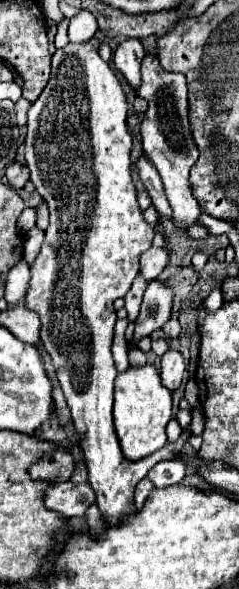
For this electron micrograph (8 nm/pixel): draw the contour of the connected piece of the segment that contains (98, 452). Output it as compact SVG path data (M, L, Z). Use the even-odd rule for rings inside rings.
M98 39L86 43L68 43L52 55L52 75L42 95L28 109L28 131L26 131L26 165L30 169L30 181L48 205L50 225L44 231L44 243L30 265L30 283L24 297L26 309L40 317L40 341L52 357L58 381L62 385L66 403L72 411L72 421L82 437L82 453L88 467L88 479L96 493L96 503L102 517L108 523L116 523L126 509L132 511L134 485L146 477L154 463L174 459L182 451L186 439L192 435L190 427L182 429L178 441L168 443L158 453L144 457L142 461L126 461L118 445L112 423L112 401L114 401L114 379L118 375L112 359L112 337L116 311L112 303L124 297L138 277L140 255L152 247L154 229L144 221L144 215L136 201L136 189L132 183L132 135L126 127L126 95L118 77L110 65L98 55Z

